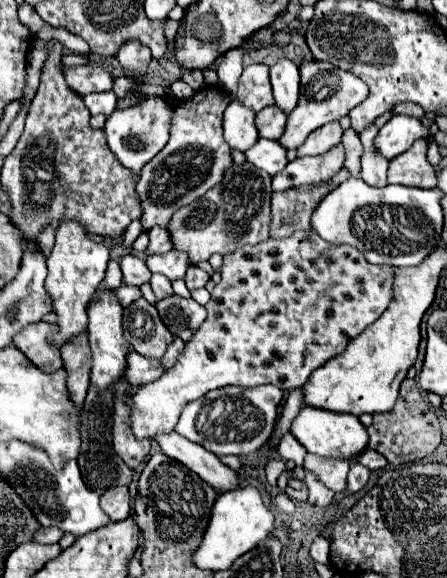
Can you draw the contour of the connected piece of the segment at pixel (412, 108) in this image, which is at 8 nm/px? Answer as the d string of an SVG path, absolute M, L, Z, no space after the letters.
M403 102L397 104L396 106L394 106L391 112L392 114L404 114L414 116L418 119L425 116L425 111L421 108L421 106L413 102Z

